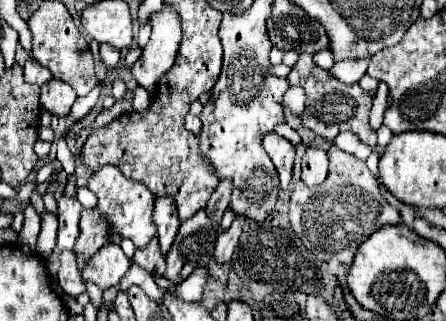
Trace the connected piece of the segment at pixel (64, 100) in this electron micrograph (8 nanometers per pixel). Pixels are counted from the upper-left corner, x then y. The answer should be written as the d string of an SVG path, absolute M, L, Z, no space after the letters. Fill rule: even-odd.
M50 80L48 84L42 86L40 92L40 106L48 112L52 112L54 116L62 118L70 114L70 108L76 100L76 92L72 92L72 86L60 82L60 80Z

